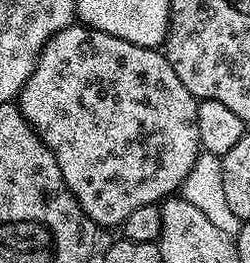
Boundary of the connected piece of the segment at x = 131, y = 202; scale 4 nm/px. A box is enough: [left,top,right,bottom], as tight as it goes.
[19,23,203,227]

